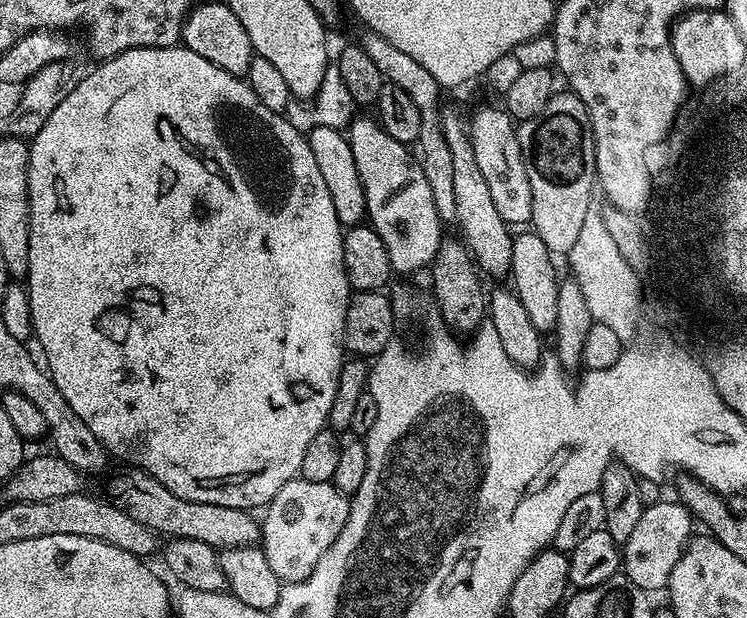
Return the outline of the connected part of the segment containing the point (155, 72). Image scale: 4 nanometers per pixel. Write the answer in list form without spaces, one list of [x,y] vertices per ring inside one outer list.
[[[173,46],[173,47],[171,47],[171,48],[135,48],[135,49],[134,49],[134,50],[126,50],[126,51],[125,51],[125,52],[123,52],[123,53],[122,53],[122,54],[118,54],[118,55],[117,55],[117,56],[115,56],[115,57],[114,57],[114,58],[110,58],[110,59],[109,59],[109,60],[101,60],[101,61],[99,61],[99,63],[97,63],[97,64],[96,64],[96,65],[95,65],[95,66],[96,66],[96,67],[97,67],[97,68],[96,68],[96,69],[94,69],[94,70],[93,70],[93,72],[92,72],[92,73],[90,73],[90,74],[89,74],[89,76],[84,76],[84,75],[81,75],[81,76],[80,76],[80,77],[79,77],[79,79],[77,79],[77,81],[76,81],[76,85],[75,85],[75,86],[74,86],[74,90],[70,90],[70,94],[66,94],[66,98],[62,98],[62,102],[58,102],[58,106],[57,106],[57,107],[56,107],[56,109],[54,109],[54,111],[52,111],[52,113],[51,113],[51,114],[50,114],[50,118],[46,118],[46,122],[45,122],[45,123],[44,123],[44,125],[43,125],[43,126],[42,126],[42,130],[38,130],[38,134],[37,134],[37,135],[36,135],[36,136],[33,136],[33,137],[31,137],[31,140],[30,140],[30,147],[29,147],[29,150],[28,150],[28,189],[29,189],[29,190],[30,190],[30,210],[31,210],[31,211],[32,211],[32,213],[31,213],[31,214],[30,214],[30,266],[29,266],[29,267],[28,267],[28,275],[27,275],[27,277],[26,277],[26,287],[27,287],[27,290],[28,290],[28,297],[29,297],[29,298],[30,298],[30,314],[31,314],[31,315],[32,315],[32,331],[33,331],[33,333],[34,333],[34,340],[35,340],[35,343],[37,343],[37,342],[38,342],[38,343],[40,343],[40,348],[41,348],[41,350],[42,350],[42,351],[44,351],[44,360],[45,360],[45,361],[44,361],[44,360],[43,360],[43,363],[44,363],[44,364],[45,364],[45,365],[46,365],[46,371],[47,371],[47,373],[48,373],[48,375],[49,375],[49,376],[51,376],[51,377],[52,377],[52,380],[53,380],[53,382],[54,382],[54,384],[55,384],[55,386],[58,386],[58,390],[60,390],[60,391],[61,391],[61,392],[62,392],[62,398],[66,398],[66,400],[67,400],[67,402],[70,402],[70,407],[71,407],[71,409],[73,409],[73,410],[74,410],[74,412],[75,412],[75,414],[78,414],[78,416],[79,416],[79,417],[80,417],[80,418],[82,418],[82,420],[83,420],[83,421],[84,421],[84,422],[86,422],[86,426],[88,426],[88,427],[89,427],[89,428],[90,428],[90,431],[91,431],[91,433],[92,433],[92,434],[94,434],[94,436],[95,436],[95,437],[96,437],[96,438],[97,438],[97,440],[98,440],[98,442],[99,442],[99,443],[100,443],[100,444],[101,444],[101,446],[102,446],[102,447],[103,447],[103,448],[104,448],[104,449],[107,449],[107,451],[108,451],[108,452],[109,452],[109,453],[111,453],[111,455],[112,455],[112,456],[113,456],[113,457],[114,457],[114,455],[116,455],[116,456],[117,456],[117,458],[118,458],[118,459],[120,459],[120,460],[125,460],[125,461],[124,461],[124,462],[123,462],[123,463],[124,463],[124,464],[125,464],[125,465],[128,465],[128,466],[131,466],[131,467],[134,467],[134,468],[139,468],[139,469],[140,469],[140,471],[142,471],[142,472],[145,472],[145,473],[146,473],[146,474],[150,474],[150,475],[151,475],[151,476],[153,476],[153,478],[155,478],[155,480],[157,480],[157,481],[158,481],[158,482],[162,482],[162,486],[166,486],[166,490],[170,490],[170,491],[171,491],[171,492],[173,492],[173,493],[174,493],[174,494],[178,494],[178,498],[186,498],[186,499],[187,499],[187,500],[189,500],[189,501],[190,501],[190,502],[214,502],[214,506],[230,506],[230,507],[231,507],[231,508],[243,508],[243,509],[245,509],[245,510],[260,510],[260,509],[263,509],[263,508],[264,508],[264,507],[265,507],[265,506],[267,506],[267,504],[269,504],[269,502],[270,502],[270,501],[271,501],[271,500],[272,500],[272,499],[273,499],[273,498],[274,498],[274,494],[278,494],[278,490],[282,490],[282,486],[286,486],[286,482],[290,482],[290,481],[291,481],[291,480],[295,480],[295,479],[297,479],[297,477],[299,477],[299,476],[300,476],[300,467],[301,467],[301,466],[302,466],[302,458],[303,458],[303,457],[304,457],[304,456],[305,456],[305,454],[306,454],[306,450],[307,450],[307,448],[308,448],[308,447],[309,447],[309,446],[310,446],[310,442],[311,442],[311,440],[312,440],[312,439],[314,439],[314,438],[315,438],[315,436],[316,436],[316,435],[317,435],[317,434],[318,434],[318,430],[322,430],[322,429],[323,429],[323,428],[324,428],[324,427],[326,427],[326,425],[327,425],[327,424],[328,424],[328,415],[329,415],[329,414],[330,414],[330,406],[331,406],[331,405],[332,405],[332,403],[333,403],[333,402],[334,402],[334,390],[338,390],[338,374],[339,374],[339,373],[340,373],[340,368],[341,368],[341,367],[342,367],[342,365],[343,365],[343,364],[344,364],[344,361],[345,361],[345,359],[346,359],[346,349],[345,349],[345,347],[344,347],[344,323],[345,323],[345,322],[346,322],[346,306],[347,306],[347,305],[348,305],[348,298],[349,298],[349,295],[350,295],[350,289],[349,289],[349,286],[348,286],[348,279],[347,279],[347,278],[346,278],[346,266],[345,266],[345,265],[344,265],[344,263],[343,263],[343,262],[342,262],[342,242],[343,242],[343,241],[344,241],[344,233],[345,233],[345,229],[344,229],[344,228],[343,228],[343,227],[342,227],[342,225],[341,225],[341,224],[340,224],[340,223],[339,223],[339,222],[338,222],[338,214],[334,214],[334,201],[333,201],[333,200],[332,200],[332,199],[330,199],[330,190],[326,190],[326,182],[325,182],[325,180],[323,180],[323,178],[322,178],[322,173],[320,173],[320,172],[319,172],[319,171],[318,171],[318,162],[314,162],[314,154],[310,154],[310,146],[309,146],[309,145],[308,145],[308,142],[307,142],[307,139],[306,139],[306,136],[305,136],[305,133],[304,133],[304,132],[303,132],[303,131],[301,131],[301,129],[298,129],[298,128],[295,128],[295,127],[294,127],[294,126],[290,126],[290,122],[286,122],[286,118],[285,118],[285,117],[284,117],[284,115],[282,115],[282,114],[281,114],[281,113],[278,113],[278,112],[275,112],[275,111],[274,111],[274,110],[266,110],[266,106],[262,106],[262,102],[258,102],[258,94],[254,94],[254,90],[250,90],[250,86],[249,86],[249,85],[248,85],[248,81],[247,81],[247,79],[244,79],[244,78],[241,78],[241,77],[239,77],[239,76],[235,76],[235,75],[234,75],[234,74],[226,74],[226,70],[218,70],[218,66],[214,66],[214,62],[206,62],[206,58],[201,58],[201,57],[200,57],[200,55],[198,55],[198,54],[194,54],[194,50],[190,50],[190,49],[189,49],[189,48],[186,48],[186,47],[183,47],[183,46]]]

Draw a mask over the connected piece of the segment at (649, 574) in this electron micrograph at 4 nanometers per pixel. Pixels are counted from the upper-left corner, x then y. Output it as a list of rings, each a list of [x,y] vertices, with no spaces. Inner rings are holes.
[[[663,498],[656,505],[645,508],[635,530],[622,545],[623,575],[634,582],[634,586],[649,594],[663,593],[667,589],[670,574],[674,574],[674,565],[678,563],[678,558],[682,558],[684,547],[694,535],[693,515],[684,505],[672,500]]]

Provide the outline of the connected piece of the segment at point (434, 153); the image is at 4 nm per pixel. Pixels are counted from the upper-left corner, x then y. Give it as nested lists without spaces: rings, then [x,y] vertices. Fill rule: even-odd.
[[[364,30],[361,33],[358,44],[364,48],[371,61],[378,66],[385,81],[401,88],[409,98],[414,98],[414,106],[418,106],[418,114],[422,114],[418,163],[422,174],[426,174],[427,184],[430,185],[430,194],[434,197],[434,210],[438,210],[438,218],[445,225],[455,225],[458,206],[454,206],[453,158],[450,158],[450,149],[446,146],[446,134],[442,134],[442,122],[440,121],[442,86],[434,78],[434,74],[430,74],[430,70],[425,70],[418,61],[410,58],[410,54],[398,50],[398,46],[390,46],[390,42],[386,42],[386,38],[382,38],[377,32]]]

